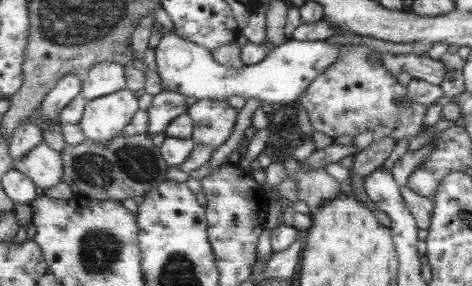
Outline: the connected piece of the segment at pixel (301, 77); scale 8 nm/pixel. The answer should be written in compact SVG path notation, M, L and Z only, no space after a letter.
M174 30L165 33L161 44L155 49L157 70L162 75L164 90L182 92L197 100L228 99L232 95L247 99L258 98L264 102L286 106L308 91L310 85L326 69L338 63L340 48L344 43L331 41L300 41L290 39L287 44L277 47L258 64L246 65L242 70L228 68L214 59L212 51L204 46L179 36Z

